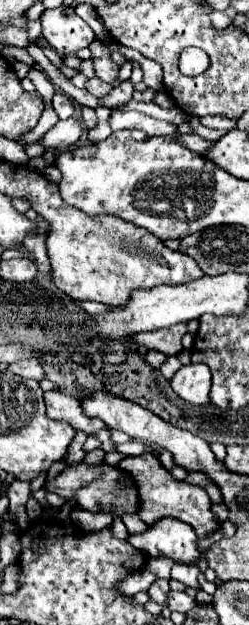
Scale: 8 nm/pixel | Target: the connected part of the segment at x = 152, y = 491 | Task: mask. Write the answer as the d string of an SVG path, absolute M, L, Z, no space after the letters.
M143 452L139 456L131 456L131 458L123 458L117 464L119 470L125 470L135 482L137 482L137 490L141 494L141 514L139 518L145 524L153 524L165 516L177 518L185 524L189 524L199 538L205 538L209 534L213 534L219 528L219 522L215 520L215 514L211 512L211 500L205 494L203 488L199 486L191 486L187 482L179 482L175 480L159 462L159 458L151 452Z

